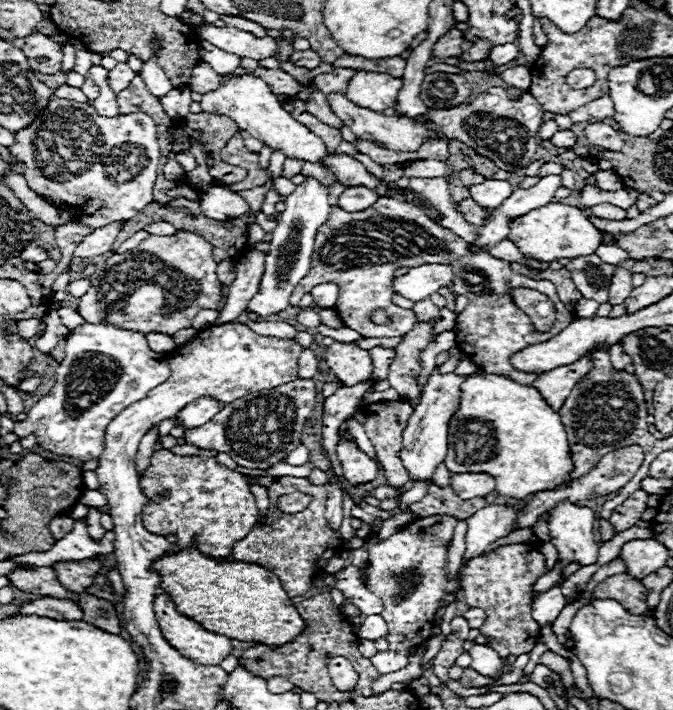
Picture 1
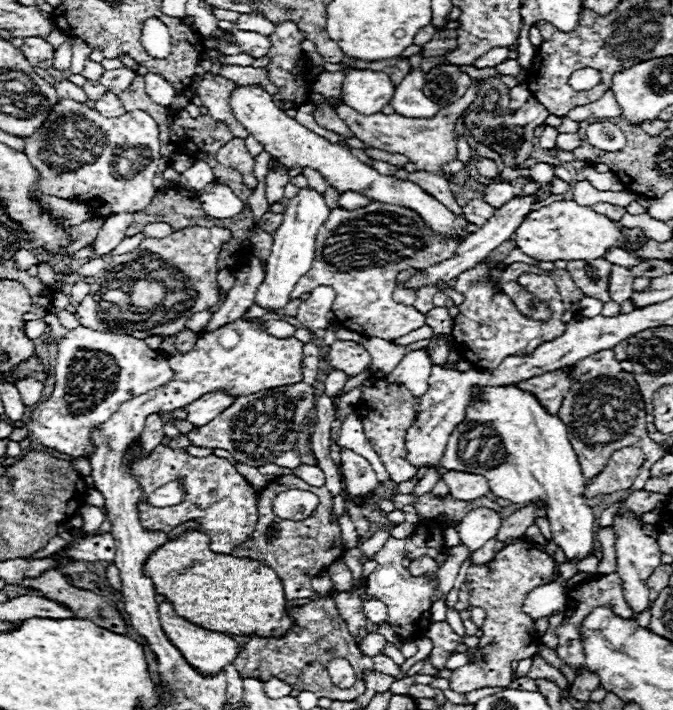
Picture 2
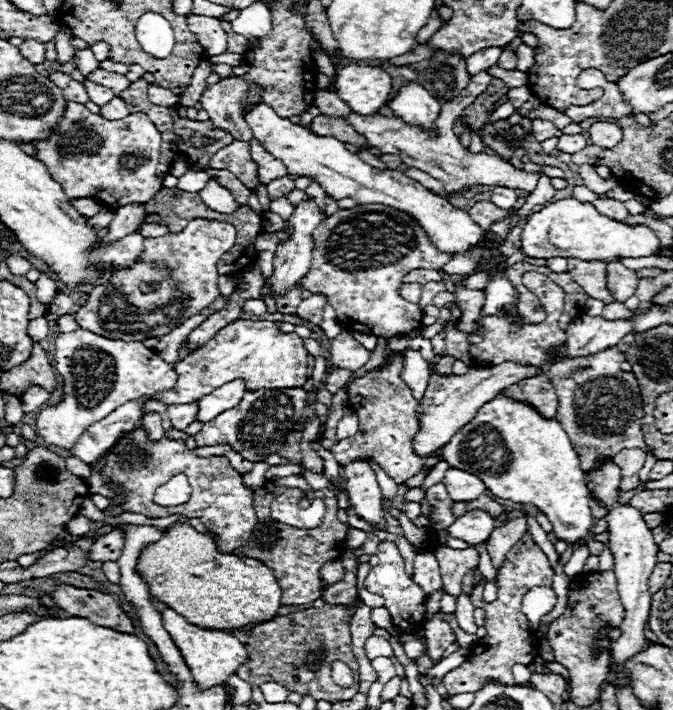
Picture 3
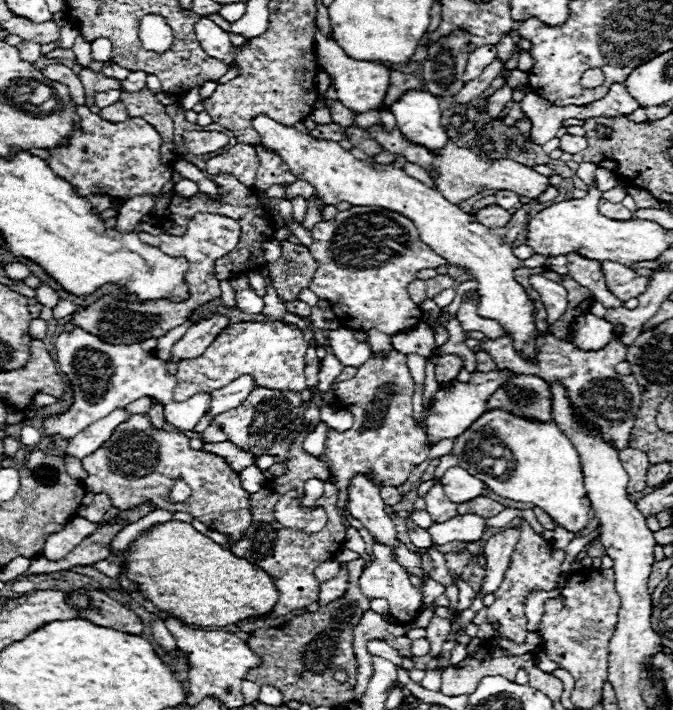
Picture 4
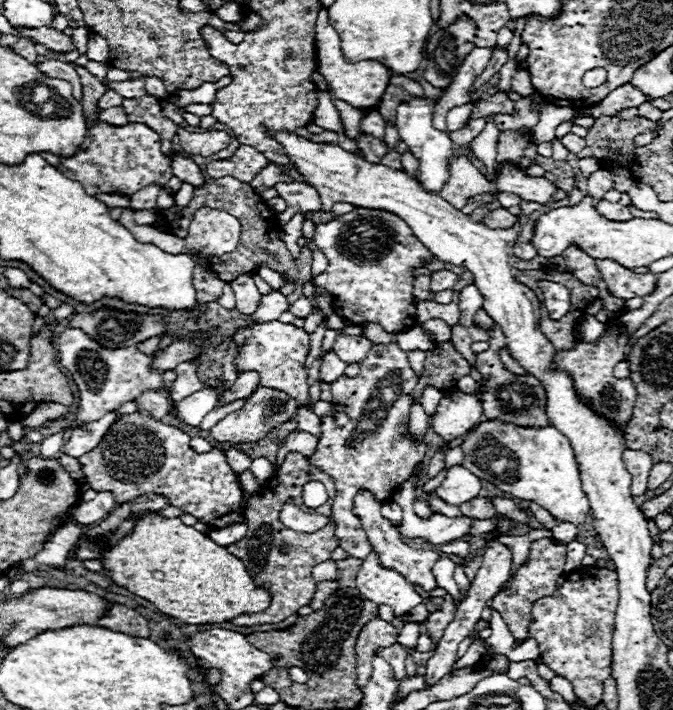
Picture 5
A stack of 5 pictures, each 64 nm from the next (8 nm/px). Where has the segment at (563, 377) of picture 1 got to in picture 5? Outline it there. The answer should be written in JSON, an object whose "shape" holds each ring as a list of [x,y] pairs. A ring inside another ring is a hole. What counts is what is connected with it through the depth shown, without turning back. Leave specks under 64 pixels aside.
{"shape":[[[498,324],[490,330],[486,330],[490,334],[490,348],[486,352],[476,354],[476,368],[478,372],[488,380],[488,388],[482,396],[482,408],[484,408],[484,416],[486,418],[500,418],[504,422],[514,422],[520,426],[548,426],[550,420],[546,416],[546,390],[542,386],[542,382],[534,376],[516,376],[512,372],[508,372],[500,358],[498,358],[498,348],[504,344],[504,334],[500,332]]]}

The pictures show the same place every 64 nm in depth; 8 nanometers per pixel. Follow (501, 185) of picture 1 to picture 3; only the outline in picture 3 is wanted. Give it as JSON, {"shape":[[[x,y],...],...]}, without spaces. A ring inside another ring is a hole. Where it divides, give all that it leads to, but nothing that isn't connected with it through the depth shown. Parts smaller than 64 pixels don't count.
{"shape":[[[496,186],[496,188],[492,190],[492,198],[490,198],[492,204],[496,204],[498,208],[504,208],[504,210],[508,210],[510,206],[514,206],[516,200],[518,200],[516,190],[506,188],[506,186]]]}

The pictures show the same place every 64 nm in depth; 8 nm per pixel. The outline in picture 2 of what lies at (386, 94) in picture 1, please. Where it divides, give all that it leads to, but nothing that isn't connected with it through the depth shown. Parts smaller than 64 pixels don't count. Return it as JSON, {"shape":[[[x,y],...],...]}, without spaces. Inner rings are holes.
{"shape":[[[350,68],[342,84],[340,98],[362,114],[376,114],[390,104],[396,86],[384,72]]]}

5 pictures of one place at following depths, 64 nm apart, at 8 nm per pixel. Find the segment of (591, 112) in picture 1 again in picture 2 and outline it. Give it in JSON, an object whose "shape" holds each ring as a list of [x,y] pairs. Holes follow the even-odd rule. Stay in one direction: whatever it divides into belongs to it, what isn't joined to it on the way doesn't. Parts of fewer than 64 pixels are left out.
{"shape":[[[608,90],[600,100],[586,106],[578,106],[572,112],[568,112],[568,118],[574,122],[582,122],[588,118],[606,120],[606,118],[618,118],[618,116],[620,116],[620,108],[612,96],[612,90]]]}

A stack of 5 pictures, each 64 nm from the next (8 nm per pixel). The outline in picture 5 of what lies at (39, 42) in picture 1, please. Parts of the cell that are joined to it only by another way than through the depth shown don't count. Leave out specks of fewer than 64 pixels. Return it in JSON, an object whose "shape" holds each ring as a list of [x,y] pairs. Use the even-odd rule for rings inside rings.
{"shape":[[[20,38],[14,46],[12,46],[12,50],[14,52],[18,52],[22,58],[26,58],[28,62],[36,62],[36,58],[38,58],[38,52],[36,52],[36,44],[34,42],[30,42],[30,40],[24,40],[24,38]]]}

